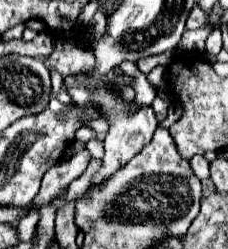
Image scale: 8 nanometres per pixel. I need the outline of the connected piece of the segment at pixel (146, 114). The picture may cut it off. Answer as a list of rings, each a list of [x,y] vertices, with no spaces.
[[[123,99],[123,105],[119,109],[115,109],[115,113],[111,113],[111,117],[105,117],[107,121],[111,121],[111,129],[109,129],[107,137],[103,139],[103,147],[105,147],[103,163],[101,163],[99,171],[91,177],[93,187],[103,185],[105,181],[109,181],[113,177],[115,171],[125,167],[151,141],[151,137],[153,137],[153,133],[157,129],[157,119],[155,119],[155,113],[153,113],[151,107],[143,107],[133,115],[127,111],[127,107],[129,107],[129,103]]]

